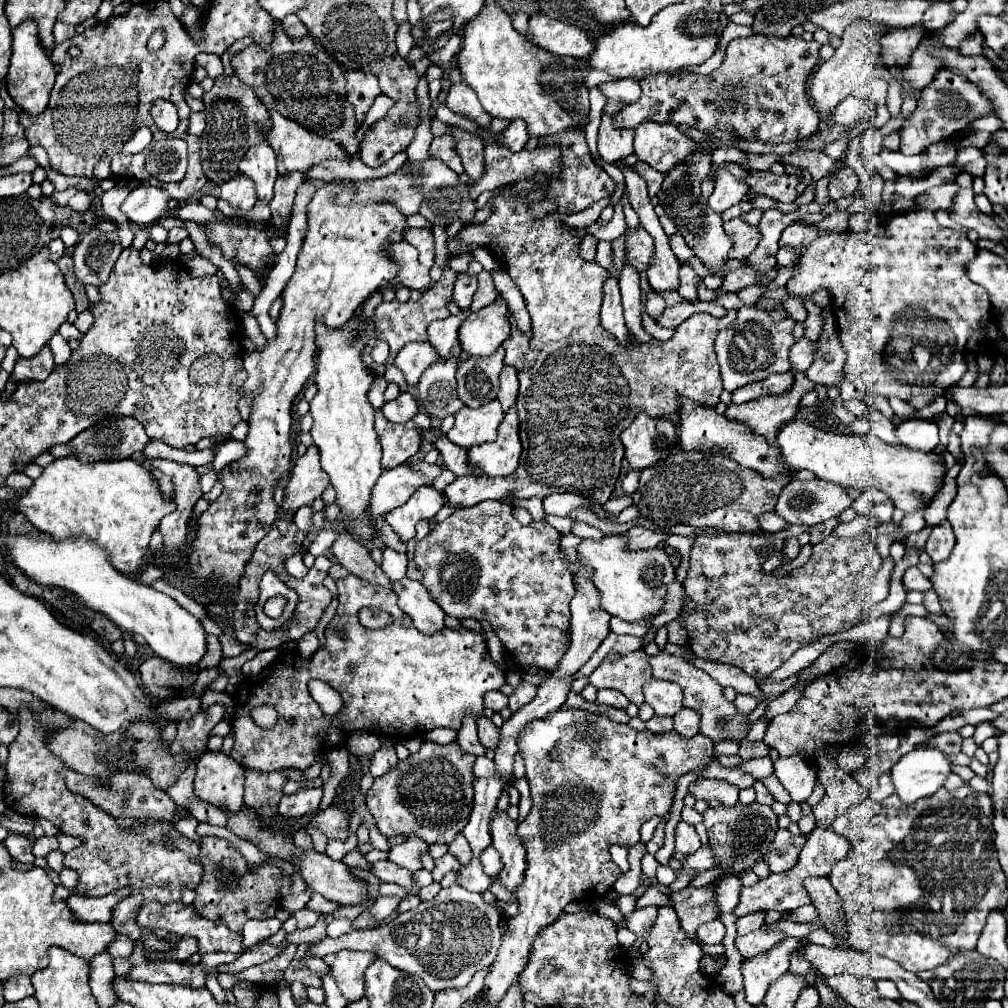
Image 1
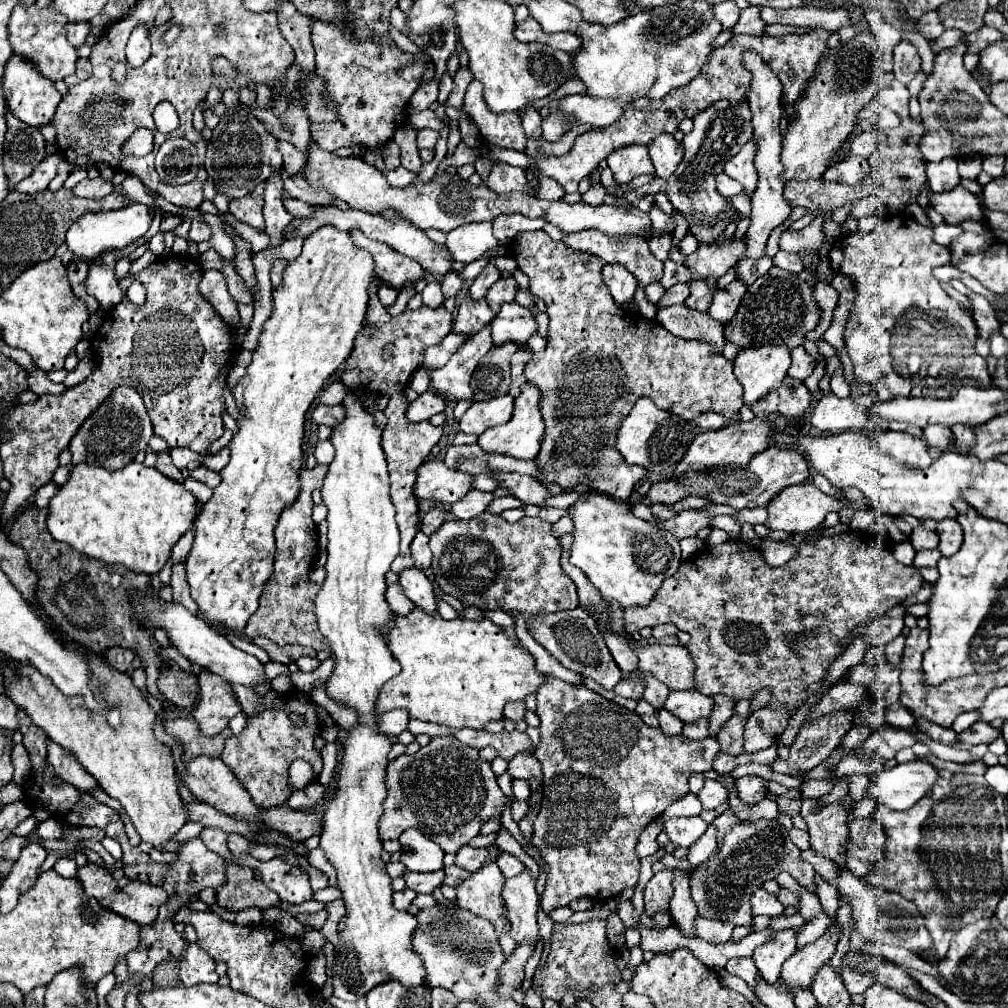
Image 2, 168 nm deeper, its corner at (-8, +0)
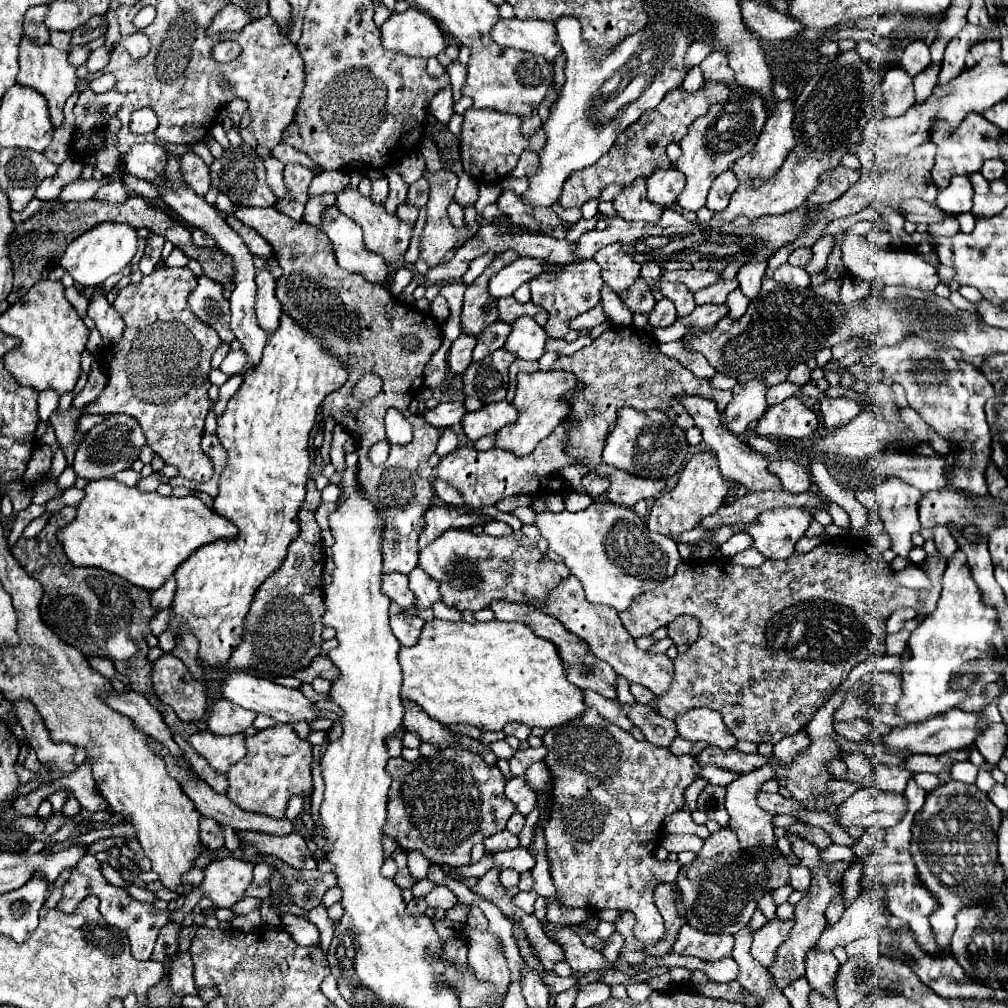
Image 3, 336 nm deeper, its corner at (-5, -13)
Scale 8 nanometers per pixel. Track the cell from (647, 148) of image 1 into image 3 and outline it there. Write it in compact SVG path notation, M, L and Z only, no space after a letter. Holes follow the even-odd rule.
M675 167L671 169L657 169L649 175L647 179L647 195L653 203L659 203L661 207L667 207L675 203L677 195L685 187L685 175L677 171Z

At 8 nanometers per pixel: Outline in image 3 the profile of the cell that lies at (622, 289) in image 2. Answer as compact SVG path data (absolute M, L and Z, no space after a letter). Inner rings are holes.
M607 245L597 251L595 261L601 265L601 277L615 295L625 293L639 277L639 263L621 251L621 245Z

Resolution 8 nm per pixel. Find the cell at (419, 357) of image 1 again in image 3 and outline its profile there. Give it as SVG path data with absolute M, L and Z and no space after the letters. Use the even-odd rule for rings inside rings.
M459 335L453 341L449 355L447 355L447 367L451 373L463 373L469 367L475 343L477 343L477 339L469 337L469 335Z

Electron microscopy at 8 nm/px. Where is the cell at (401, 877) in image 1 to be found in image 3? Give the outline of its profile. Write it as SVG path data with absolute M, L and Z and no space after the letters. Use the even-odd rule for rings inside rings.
M433 887L433 891L425 895L425 901L429 907L443 907L447 911L457 903L457 897L447 887Z

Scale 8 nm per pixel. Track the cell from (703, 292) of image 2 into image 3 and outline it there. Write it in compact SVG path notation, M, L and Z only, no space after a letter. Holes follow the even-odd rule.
M717 281L715 285L707 287L707 289L699 289L693 297L695 297L695 303L697 305L705 305L705 303L725 303L727 301L727 295L737 287L739 283L737 281Z

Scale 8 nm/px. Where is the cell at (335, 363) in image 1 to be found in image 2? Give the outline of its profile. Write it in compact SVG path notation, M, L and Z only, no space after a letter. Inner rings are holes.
M348 394L342 404L346 406L346 420L332 428L330 442L336 448L336 458L330 464L322 486L322 498L328 508L328 562L324 566L328 574L318 596L314 598L314 604L318 630L330 640L334 656L334 672L326 682L326 694L340 706L352 708L358 714L358 724L348 730L348 736L342 744L344 752L334 776L336 796L328 802L324 810L320 836L320 848L338 872L338 888L342 890L342 900L348 910L346 928L338 934L336 958L330 968L334 980L334 996L352 1002L366 996L374 986L388 980L398 980L406 986L426 986L426 970L422 958L412 950L412 934L418 926L416 916L410 912L396 910L392 906L392 878L386 874L386 864L380 858L382 840L378 836L380 814L384 814L386 766L392 742L386 734L378 730L376 698L380 694L380 688L402 670L402 666L396 662L396 658L392 658L392 652L388 652L386 646L386 634L394 626L394 614L384 598L388 586L384 574L390 570L390 564L398 554L400 536L394 520L394 504L388 498L388 470L380 446L382 430L374 426L372 414L364 410L356 394Z

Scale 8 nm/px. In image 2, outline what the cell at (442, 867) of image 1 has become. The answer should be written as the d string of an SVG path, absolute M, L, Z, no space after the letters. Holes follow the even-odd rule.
M464 846L458 854L456 854L456 866L468 870L468 872L476 872L480 866L484 866L484 862L488 862L488 850L486 848L474 848L474 846Z

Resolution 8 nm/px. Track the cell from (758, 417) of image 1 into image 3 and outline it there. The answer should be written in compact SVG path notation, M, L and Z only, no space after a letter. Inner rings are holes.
M697 453L691 457L691 461L685 465L685 469L681 471L681 477L677 481L677 485L669 491L663 491L647 517L647 527L651 531L657 531L665 537L675 539L675 535L695 529L697 523L705 517L715 513L721 505L723 505L723 497L727 495L729 483L717 475L719 467L717 467L717 457L713 453Z

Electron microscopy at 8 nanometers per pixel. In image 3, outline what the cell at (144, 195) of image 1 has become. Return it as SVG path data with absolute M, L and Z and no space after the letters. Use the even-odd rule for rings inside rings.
M99 223L67 245L67 249L61 257L61 265L69 271L69 275L75 279L75 283L79 283L83 287L103 285L107 277L123 271L131 263L131 259L137 253L137 241L139 241L137 229L133 229L131 225Z

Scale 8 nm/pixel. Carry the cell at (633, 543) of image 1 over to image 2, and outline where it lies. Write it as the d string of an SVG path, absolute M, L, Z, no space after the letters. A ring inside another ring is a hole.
M684 510L660 526L664 530L672 532L678 540L682 540L688 536L696 536L696 532L700 528L708 528L712 524L712 520L714 520L714 516L710 516L706 510Z

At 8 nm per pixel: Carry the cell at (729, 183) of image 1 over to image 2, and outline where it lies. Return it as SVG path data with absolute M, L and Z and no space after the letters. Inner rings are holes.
M750 140L742 146L742 150L732 156L726 164L724 164L724 172L738 180L744 186L746 194L752 194L756 190L756 182L758 182L758 174L754 168L754 156L756 156L756 142Z

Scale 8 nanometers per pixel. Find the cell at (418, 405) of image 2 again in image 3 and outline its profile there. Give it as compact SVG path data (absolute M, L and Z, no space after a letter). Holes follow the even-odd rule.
M455 399L455 401L439 403L435 409L427 409L421 417L425 423L433 427L447 427L447 425L457 425L465 413L467 411L463 407L463 399Z

